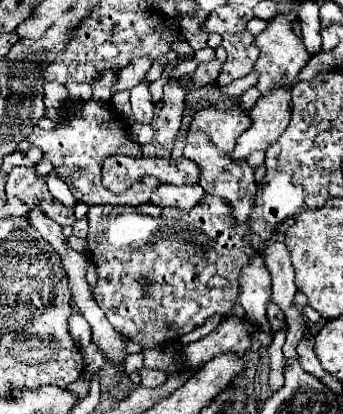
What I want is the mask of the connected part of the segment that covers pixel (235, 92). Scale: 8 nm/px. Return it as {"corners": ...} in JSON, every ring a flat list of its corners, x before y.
{"corners":[[253,70,247,76,236,79,230,85,222,87,222,93,229,97,240,97,246,90,258,82,258,73]]}

